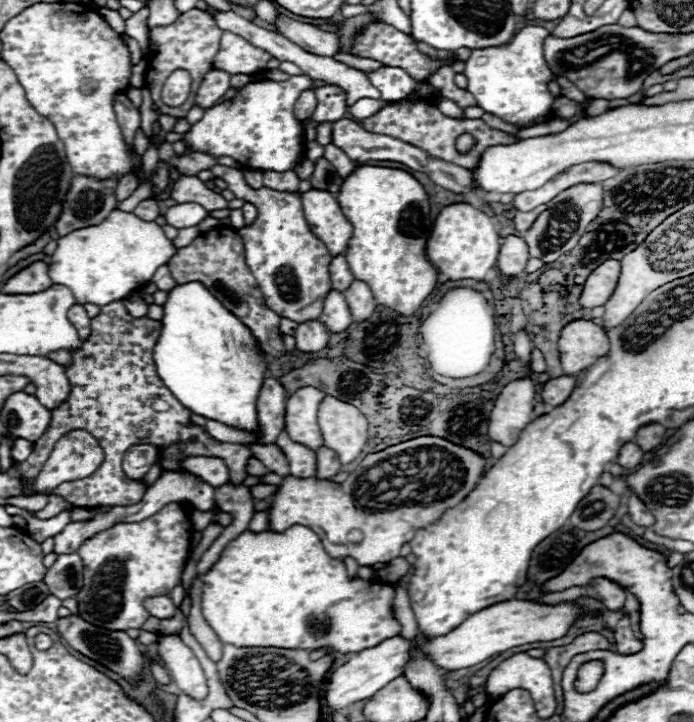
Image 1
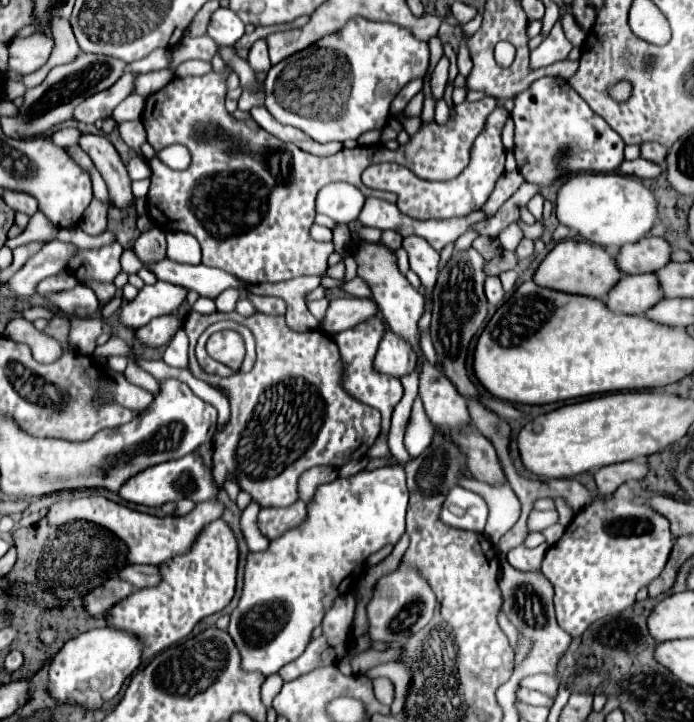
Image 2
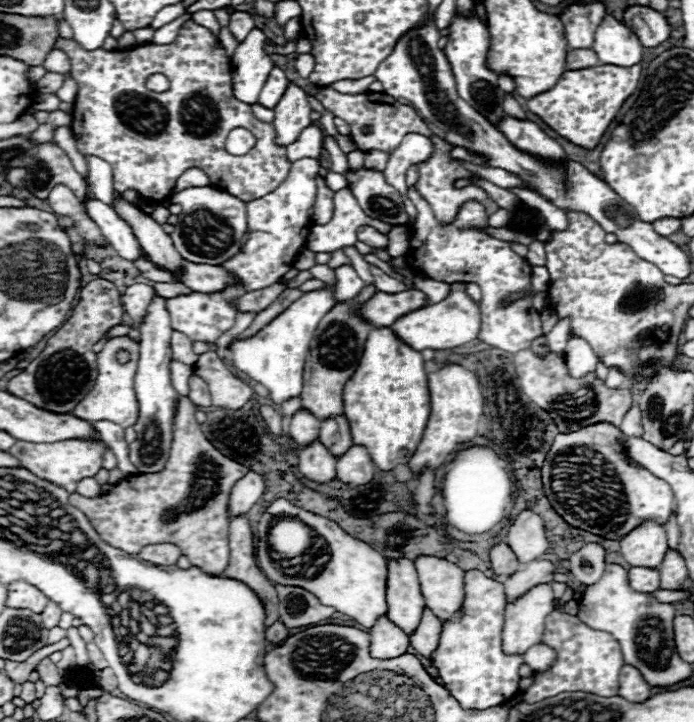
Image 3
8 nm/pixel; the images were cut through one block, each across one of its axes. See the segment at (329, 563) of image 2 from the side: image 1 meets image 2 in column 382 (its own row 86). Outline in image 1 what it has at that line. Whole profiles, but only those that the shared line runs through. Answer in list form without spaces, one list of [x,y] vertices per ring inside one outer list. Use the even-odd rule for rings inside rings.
[[[526,26],[506,46],[494,50],[472,50],[466,60],[464,76],[468,78],[468,92],[474,94],[484,112],[518,126],[552,112],[554,96],[548,92],[546,84],[548,80],[554,80],[554,74],[550,74],[542,56],[542,42],[548,34],[550,32],[542,26]]]

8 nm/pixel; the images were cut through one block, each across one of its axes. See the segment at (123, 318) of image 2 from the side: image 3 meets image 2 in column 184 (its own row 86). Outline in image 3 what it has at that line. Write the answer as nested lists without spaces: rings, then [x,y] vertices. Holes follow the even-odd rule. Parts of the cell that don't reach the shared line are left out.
[[[294,82],[288,86],[286,94],[280,98],[274,112],[276,116],[272,124],[276,130],[276,144],[280,146],[290,146],[292,142],[296,142],[300,132],[312,124],[310,120],[312,108],[308,104],[306,92]]]

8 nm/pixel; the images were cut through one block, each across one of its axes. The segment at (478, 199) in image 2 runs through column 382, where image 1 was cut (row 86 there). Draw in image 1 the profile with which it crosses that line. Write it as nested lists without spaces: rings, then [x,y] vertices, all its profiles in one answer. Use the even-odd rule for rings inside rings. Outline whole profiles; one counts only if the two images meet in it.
[[[178,69],[166,78],[162,88],[162,102],[166,106],[180,106],[186,102],[191,91],[191,78],[187,71]]]

